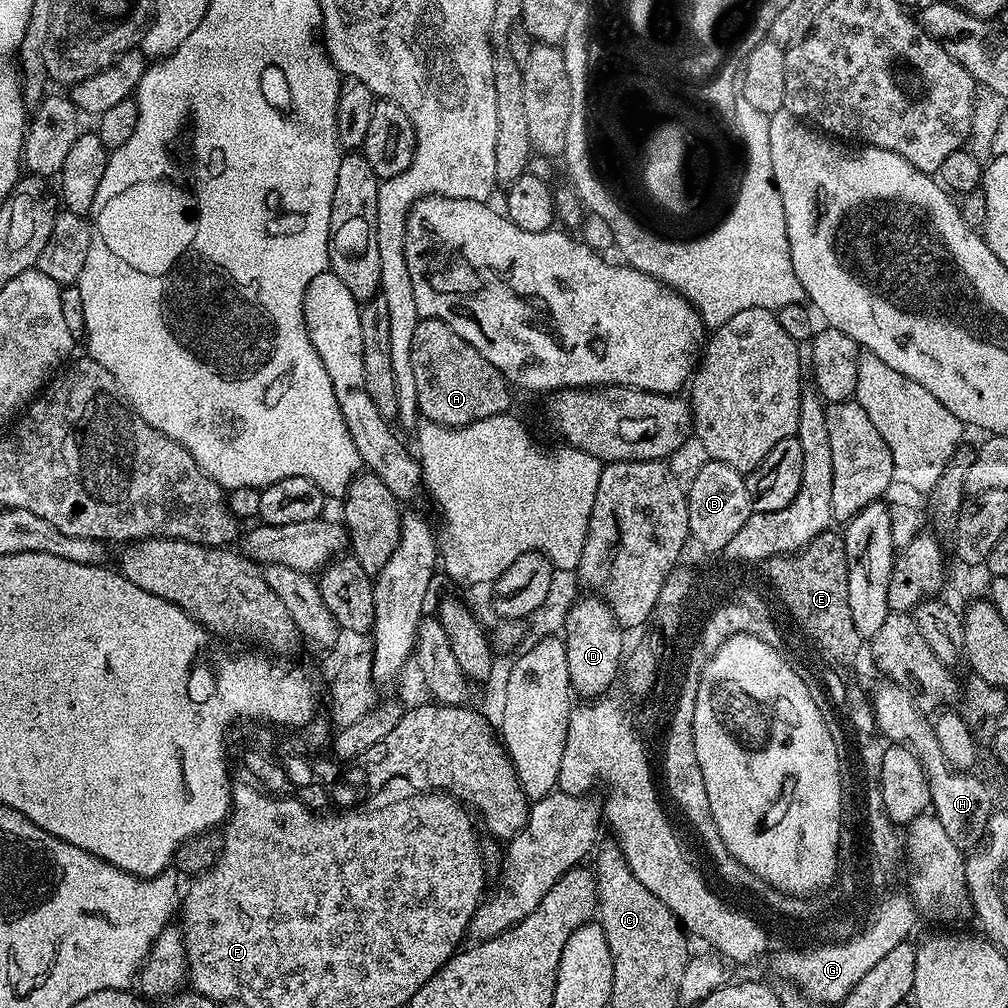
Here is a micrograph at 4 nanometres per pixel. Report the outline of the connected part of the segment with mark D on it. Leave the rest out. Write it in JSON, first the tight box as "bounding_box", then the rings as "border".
{"bounding_box":[563,599,626,698],"border":[[[588,599],[592,600],[573,602],[572,609],[564,620],[564,628],[568,631],[568,636],[565,635],[563,641],[573,693],[580,698],[599,698],[611,689],[608,687],[615,682],[616,675],[619,672],[621,675],[622,661],[626,656],[625,633],[618,627],[610,606],[604,599]]]}

